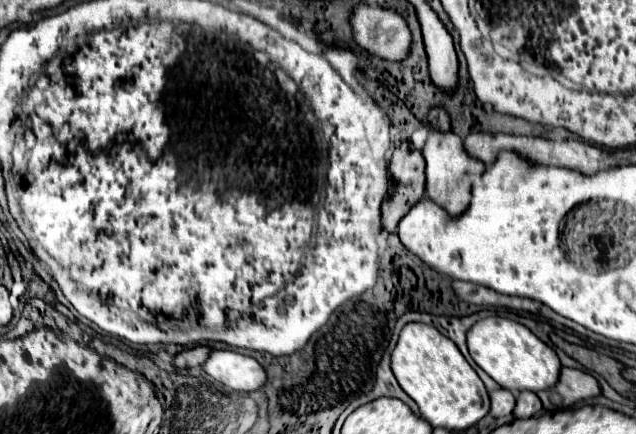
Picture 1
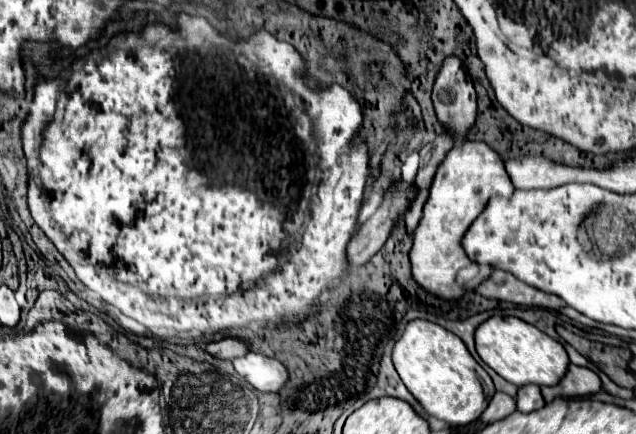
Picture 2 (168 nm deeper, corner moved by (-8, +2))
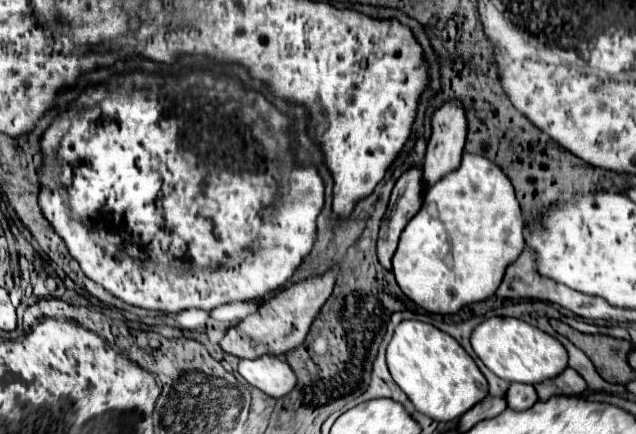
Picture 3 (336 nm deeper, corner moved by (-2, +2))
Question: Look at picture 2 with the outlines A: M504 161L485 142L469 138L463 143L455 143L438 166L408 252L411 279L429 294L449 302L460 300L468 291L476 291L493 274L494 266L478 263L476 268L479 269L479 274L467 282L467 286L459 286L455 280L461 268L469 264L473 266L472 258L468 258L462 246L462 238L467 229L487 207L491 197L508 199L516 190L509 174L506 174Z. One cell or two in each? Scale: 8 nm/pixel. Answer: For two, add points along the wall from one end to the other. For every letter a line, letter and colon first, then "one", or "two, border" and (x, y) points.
A: one

